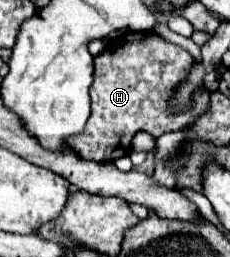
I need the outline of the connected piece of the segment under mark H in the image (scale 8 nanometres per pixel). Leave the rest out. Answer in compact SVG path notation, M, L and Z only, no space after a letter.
M129 32L111 42L115 44L109 44L99 56L95 56L95 80L89 88L91 116L87 126L77 138L69 138L69 144L79 150L83 158L97 162L129 154L131 138L139 130L161 136L185 128L207 110L209 102L209 92L203 88L193 94L193 106L183 114L169 114L165 108L175 86L185 78L193 64L193 56L181 46L165 42L149 32Z

